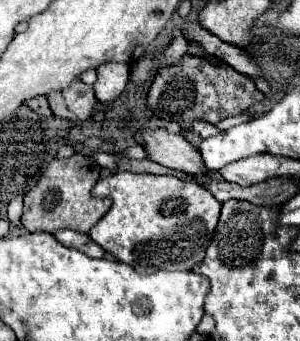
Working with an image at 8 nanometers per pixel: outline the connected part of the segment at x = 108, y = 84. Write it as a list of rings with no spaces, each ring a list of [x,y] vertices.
[[[103,63],[97,69],[97,83],[93,85],[99,103],[113,103],[125,91],[129,81],[129,63]]]

